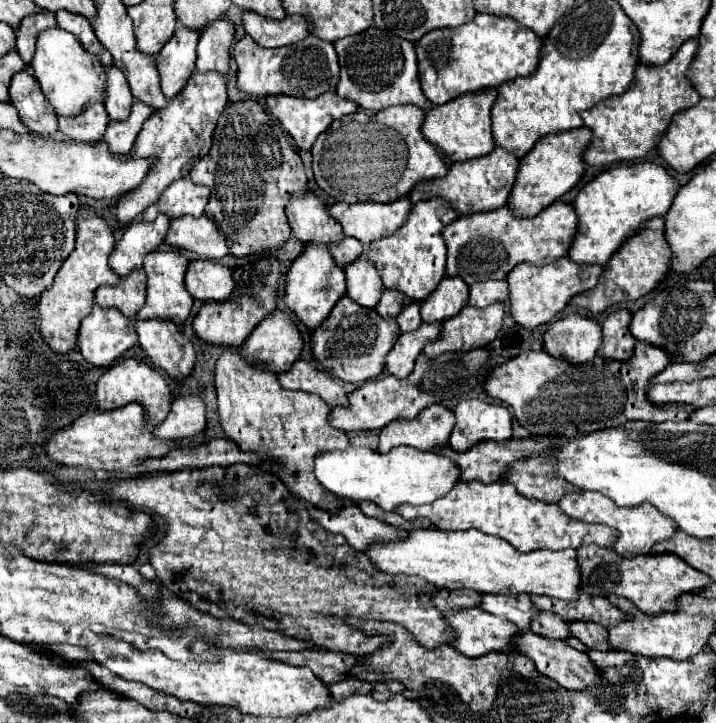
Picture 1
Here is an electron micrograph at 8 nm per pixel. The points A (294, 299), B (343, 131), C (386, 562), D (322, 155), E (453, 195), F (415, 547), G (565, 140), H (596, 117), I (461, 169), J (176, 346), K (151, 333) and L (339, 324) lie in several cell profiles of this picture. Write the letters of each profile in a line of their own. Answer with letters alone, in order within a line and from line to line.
A
B D
C F
E I
G
H
J K
L

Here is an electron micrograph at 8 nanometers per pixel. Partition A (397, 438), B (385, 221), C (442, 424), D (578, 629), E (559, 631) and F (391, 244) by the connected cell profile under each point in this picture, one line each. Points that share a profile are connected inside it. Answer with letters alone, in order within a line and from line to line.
A C
B
D
E
F

